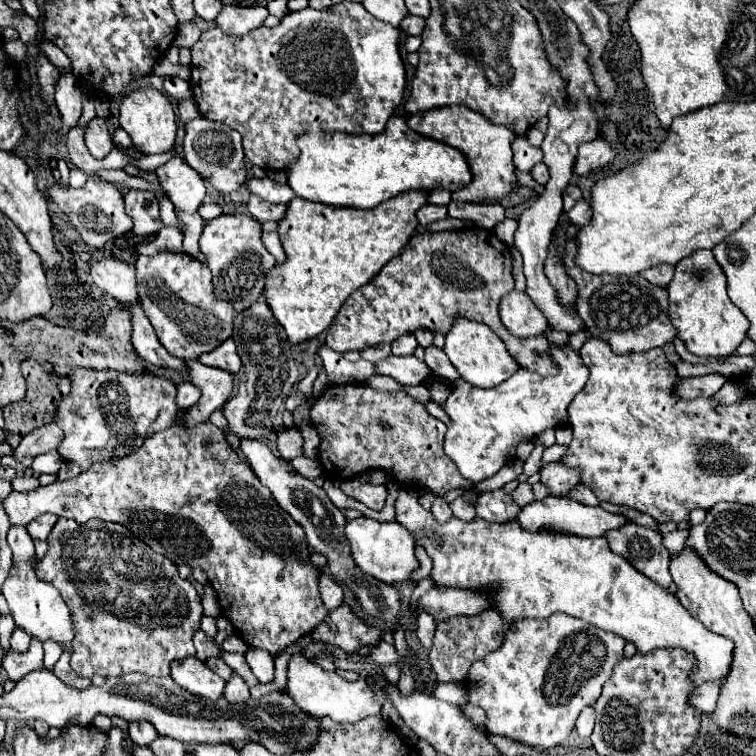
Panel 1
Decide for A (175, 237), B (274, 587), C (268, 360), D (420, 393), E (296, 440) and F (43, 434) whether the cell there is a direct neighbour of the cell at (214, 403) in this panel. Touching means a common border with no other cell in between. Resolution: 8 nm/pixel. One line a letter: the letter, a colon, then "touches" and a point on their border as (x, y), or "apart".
A: apart
B: touches (194, 426)
C: touches (232, 392)
D: apart
E: apart
F: apart

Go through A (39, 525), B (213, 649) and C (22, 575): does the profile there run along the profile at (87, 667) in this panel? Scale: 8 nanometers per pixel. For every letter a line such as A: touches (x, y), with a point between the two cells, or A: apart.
A: touches (52, 528)
B: touches (193, 643)
C: touches (62, 599)

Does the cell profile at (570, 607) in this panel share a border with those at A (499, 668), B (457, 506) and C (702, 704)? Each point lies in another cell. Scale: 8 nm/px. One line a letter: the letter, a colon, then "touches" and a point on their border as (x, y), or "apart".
A: touches (574, 617)
B: touches (462, 520)
C: touches (709, 682)

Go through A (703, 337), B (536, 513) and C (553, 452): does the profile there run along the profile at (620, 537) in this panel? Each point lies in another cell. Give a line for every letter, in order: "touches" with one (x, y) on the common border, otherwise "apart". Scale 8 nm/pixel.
A: apart
B: touches (616, 528)
C: apart

